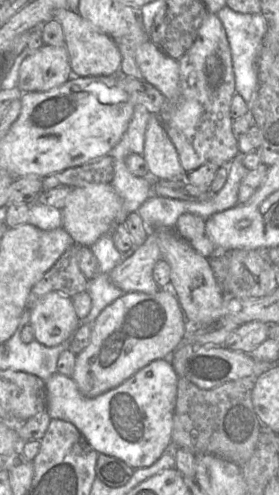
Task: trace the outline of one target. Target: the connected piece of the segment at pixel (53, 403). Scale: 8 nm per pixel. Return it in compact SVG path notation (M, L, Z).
M156 359L119 386L97 397L86 398L80 393L71 377L56 372L45 381L46 411L51 419L60 419L72 423L81 432L89 445L99 454L119 458L133 469L149 467L164 452L169 450L177 400L178 378L179 376L169 359Z

